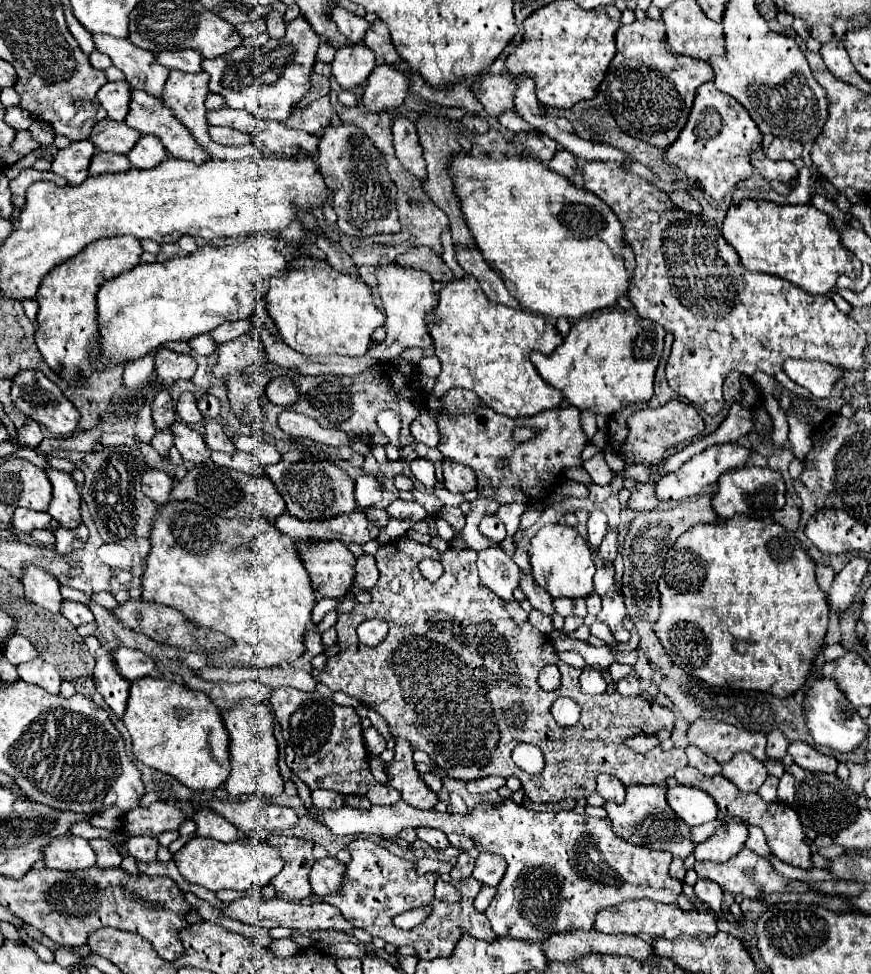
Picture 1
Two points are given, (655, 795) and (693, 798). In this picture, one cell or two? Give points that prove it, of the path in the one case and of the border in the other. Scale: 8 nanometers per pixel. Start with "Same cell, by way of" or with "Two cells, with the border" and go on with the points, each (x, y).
Two cells, with the border (668, 787), (666, 798), (669, 807), (690, 828)

